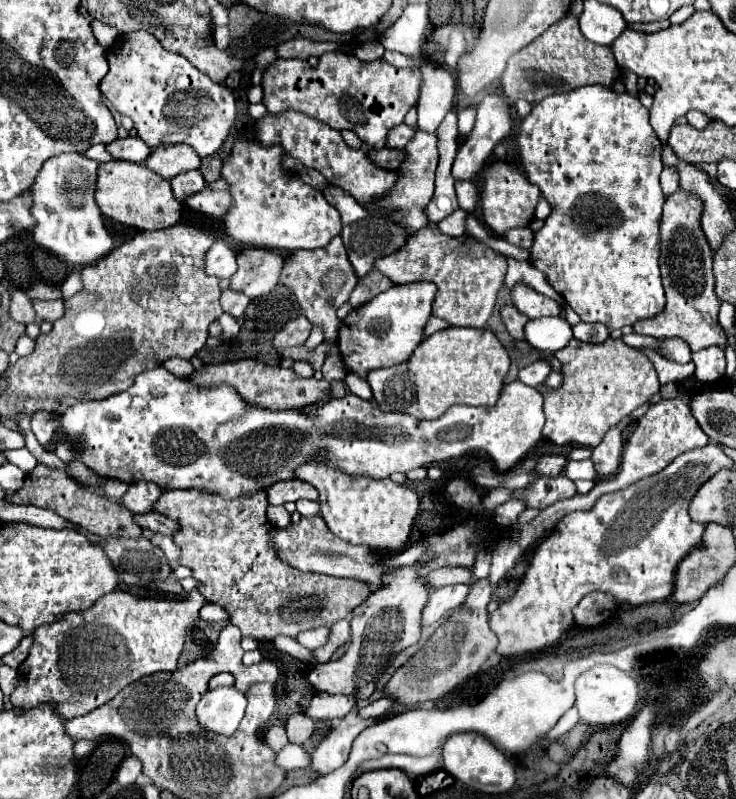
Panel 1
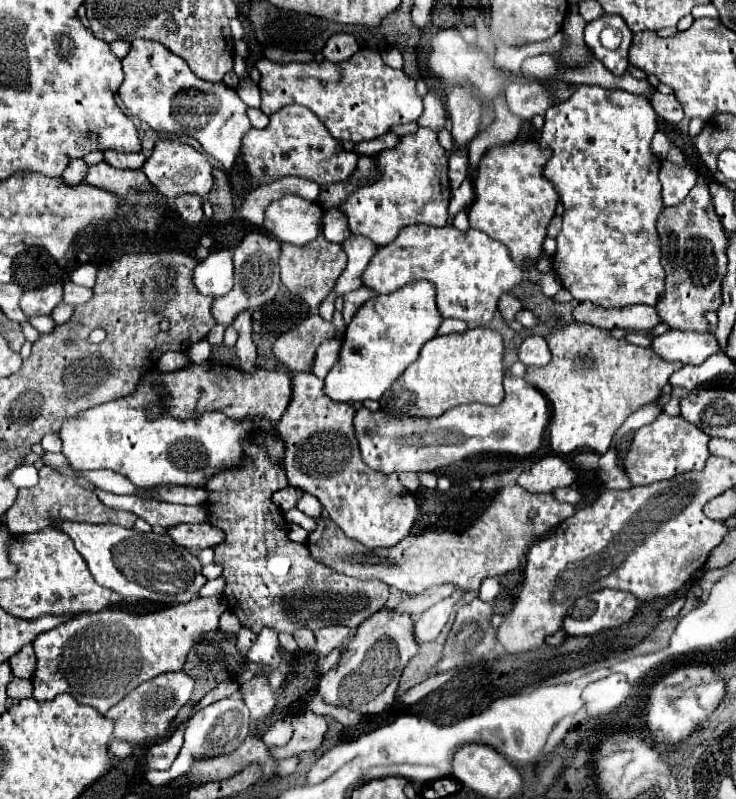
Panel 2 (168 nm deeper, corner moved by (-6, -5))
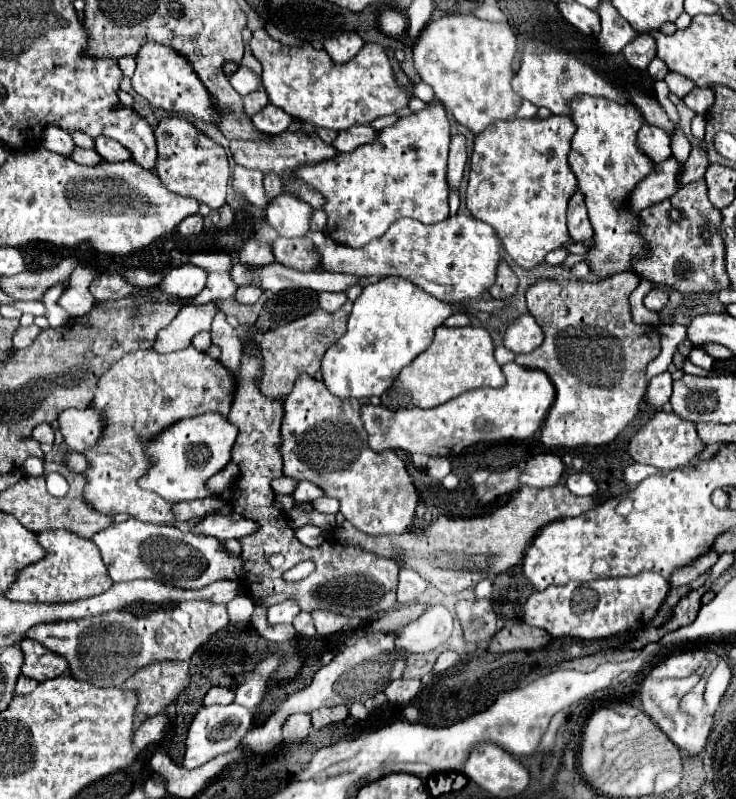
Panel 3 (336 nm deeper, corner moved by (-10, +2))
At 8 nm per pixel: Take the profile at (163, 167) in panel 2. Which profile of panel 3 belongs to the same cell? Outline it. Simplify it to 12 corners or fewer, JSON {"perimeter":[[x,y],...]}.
{"perimeter":[[190,121],[154,129],[162,185],[218,209],[226,151]]}

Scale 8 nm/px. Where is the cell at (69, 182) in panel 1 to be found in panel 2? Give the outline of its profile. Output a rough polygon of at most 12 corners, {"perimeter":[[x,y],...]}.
{"perimeter":[[72,158],[62,178],[70,184],[84,182],[86,162]]}

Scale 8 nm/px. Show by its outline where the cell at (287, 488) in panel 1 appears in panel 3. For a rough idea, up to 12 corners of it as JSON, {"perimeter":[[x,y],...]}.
{"perimeter":[[288,477],[272,481],[272,489],[278,495],[292,495],[296,481]]}

